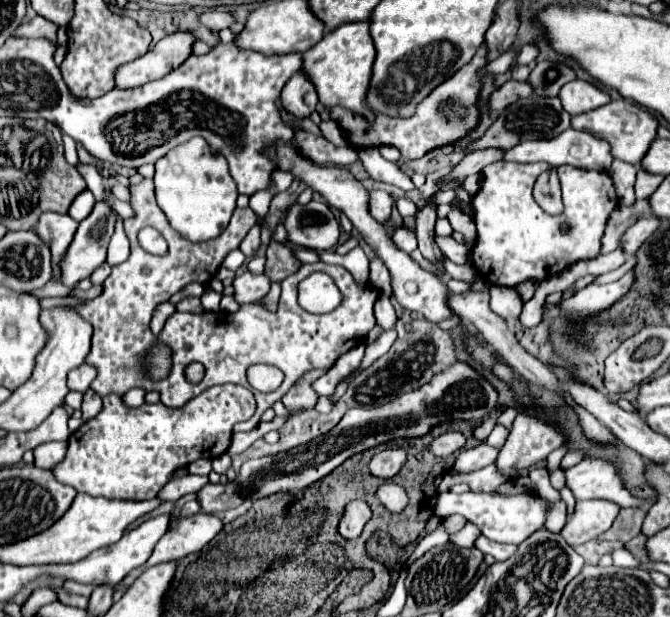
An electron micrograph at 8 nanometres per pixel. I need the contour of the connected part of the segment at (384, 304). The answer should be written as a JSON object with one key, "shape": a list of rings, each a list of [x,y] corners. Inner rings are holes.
{"shape":[[[380,296],[378,302],[374,304],[374,314],[376,314],[376,322],[382,326],[382,330],[392,330],[394,324],[396,324],[396,312],[390,304],[390,298],[388,296]]]}

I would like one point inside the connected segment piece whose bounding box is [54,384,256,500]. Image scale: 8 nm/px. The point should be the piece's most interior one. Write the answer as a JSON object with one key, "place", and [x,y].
{"place":[130,453]}

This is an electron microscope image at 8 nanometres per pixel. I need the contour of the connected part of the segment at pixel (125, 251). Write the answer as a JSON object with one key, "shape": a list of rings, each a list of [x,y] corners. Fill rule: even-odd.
{"shape":[[[116,214],[116,217],[115,231],[107,248],[106,262],[111,267],[124,262],[130,254],[130,246],[124,231],[123,219],[118,214]]]}

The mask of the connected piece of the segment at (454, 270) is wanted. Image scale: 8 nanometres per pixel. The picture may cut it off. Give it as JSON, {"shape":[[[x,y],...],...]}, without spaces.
{"shape":[[[444,260],[444,268],[446,268],[446,272],[448,272],[452,278],[456,278],[456,280],[472,280],[472,278],[474,278],[474,272],[472,272],[472,268],[470,268],[468,264],[458,266],[458,264],[450,262],[450,260]]]}

